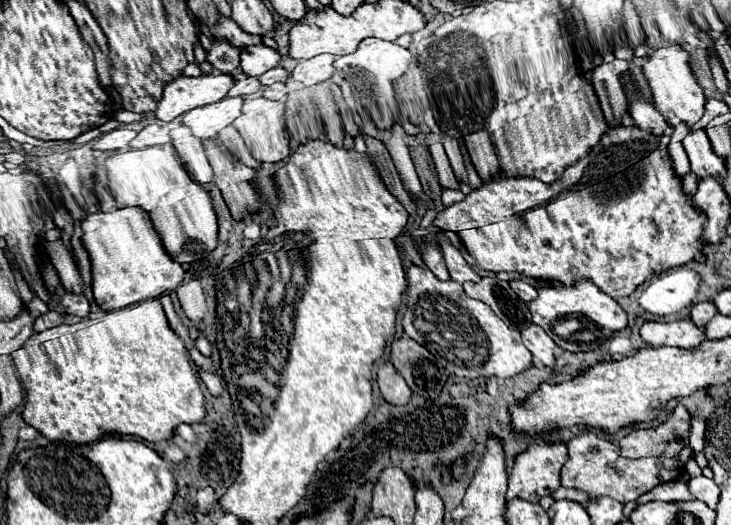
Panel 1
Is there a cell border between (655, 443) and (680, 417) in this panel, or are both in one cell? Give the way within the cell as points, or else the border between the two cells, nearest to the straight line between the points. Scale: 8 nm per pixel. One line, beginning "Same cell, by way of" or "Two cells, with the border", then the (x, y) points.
Same cell, by way of (668, 428)

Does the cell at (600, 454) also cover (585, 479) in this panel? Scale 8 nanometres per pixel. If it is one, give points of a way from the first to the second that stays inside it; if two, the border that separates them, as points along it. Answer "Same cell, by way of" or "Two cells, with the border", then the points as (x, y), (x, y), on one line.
Same cell, by way of (597, 467)

